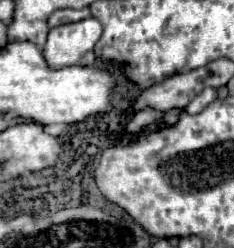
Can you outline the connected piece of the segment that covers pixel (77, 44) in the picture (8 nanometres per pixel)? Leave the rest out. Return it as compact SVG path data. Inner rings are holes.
M88 17L80 23L52 27L48 33L48 41L42 49L48 67L62 69L76 65L86 51L94 49L100 35L102 35L102 25L94 17Z

